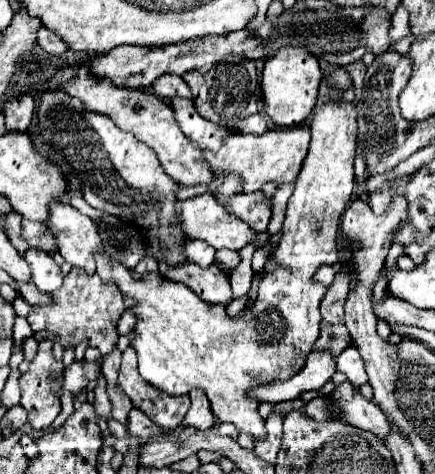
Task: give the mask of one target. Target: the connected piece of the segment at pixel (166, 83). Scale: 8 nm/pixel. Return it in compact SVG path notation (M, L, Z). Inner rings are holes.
M163 75L153 81L153 91L159 99L169 99L169 97L187 97L191 99L191 91L187 85L181 81L179 75Z

